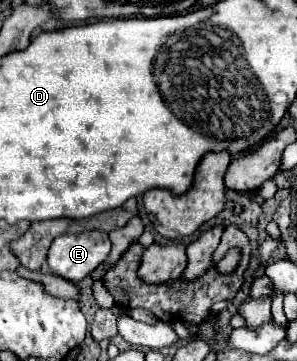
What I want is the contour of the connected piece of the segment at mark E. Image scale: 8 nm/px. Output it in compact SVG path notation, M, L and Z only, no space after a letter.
M91 230L81 234L65 234L53 240L47 264L55 276L79 282L109 256L109 250L111 242L105 232Z

